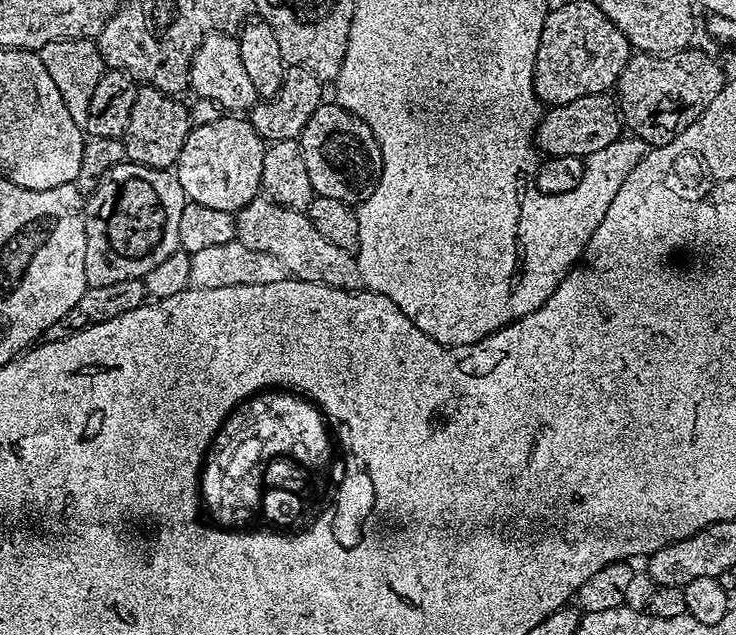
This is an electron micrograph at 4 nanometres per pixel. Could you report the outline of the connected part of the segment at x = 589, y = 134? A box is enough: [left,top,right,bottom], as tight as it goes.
[536,95,622,158]

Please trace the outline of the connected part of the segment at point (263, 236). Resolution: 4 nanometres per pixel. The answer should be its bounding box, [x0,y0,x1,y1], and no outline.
[235,194,364,292]

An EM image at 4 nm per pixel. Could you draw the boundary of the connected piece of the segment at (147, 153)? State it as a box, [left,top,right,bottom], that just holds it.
[124,86,194,169]

